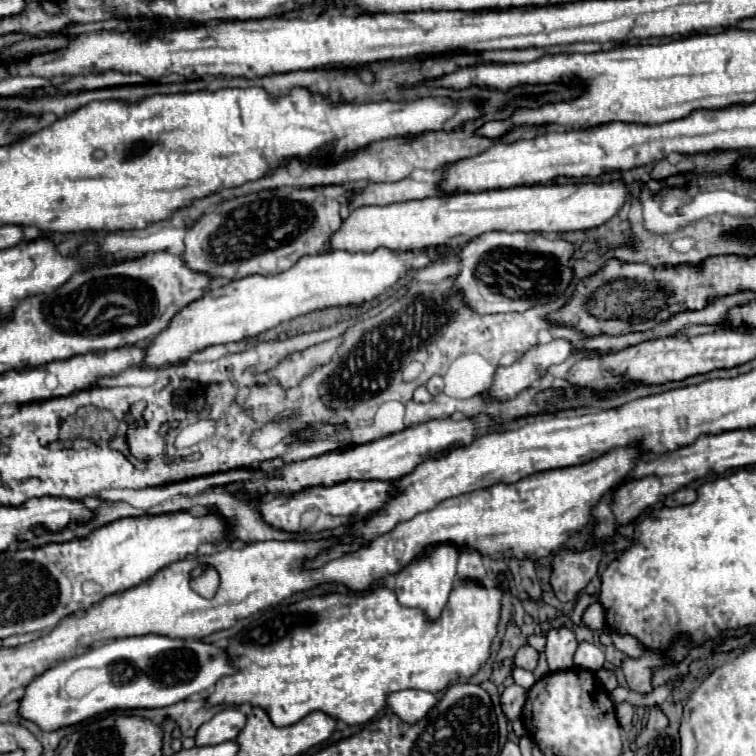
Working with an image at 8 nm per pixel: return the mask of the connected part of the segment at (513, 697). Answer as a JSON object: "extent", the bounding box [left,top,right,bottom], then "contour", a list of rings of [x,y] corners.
{"extent":[500,686,524,720],"contour":[[[508,686],[502,696],[500,696],[500,704],[502,704],[502,712],[506,714],[508,720],[516,720],[520,718],[520,712],[522,712],[522,706],[524,706],[524,688],[522,686]]]}

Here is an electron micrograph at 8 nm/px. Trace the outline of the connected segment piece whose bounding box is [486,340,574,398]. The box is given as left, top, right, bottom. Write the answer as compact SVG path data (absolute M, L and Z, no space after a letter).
M552 340L548 344L538 344L514 364L500 366L486 394L496 394L496 398L514 398L520 390L534 386L550 366L560 364L572 354L574 348L568 340Z

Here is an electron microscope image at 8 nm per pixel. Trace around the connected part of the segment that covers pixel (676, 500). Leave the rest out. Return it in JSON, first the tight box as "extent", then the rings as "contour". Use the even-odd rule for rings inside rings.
{"extent":[670,488,696,506],"contour":[[[682,488],[682,490],[674,492],[674,494],[670,496],[670,500],[672,500],[672,504],[676,504],[676,506],[680,506],[680,504],[692,504],[692,502],[696,500],[696,490],[694,490],[694,488]]]}

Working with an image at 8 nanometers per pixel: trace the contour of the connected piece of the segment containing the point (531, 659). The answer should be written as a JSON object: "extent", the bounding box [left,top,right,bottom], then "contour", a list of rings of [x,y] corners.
{"extent":[514,644,538,670],"contour":[[[524,644],[524,646],[518,648],[518,652],[514,656],[514,664],[524,668],[524,670],[534,670],[536,664],[538,664],[538,652],[532,646]]]}

